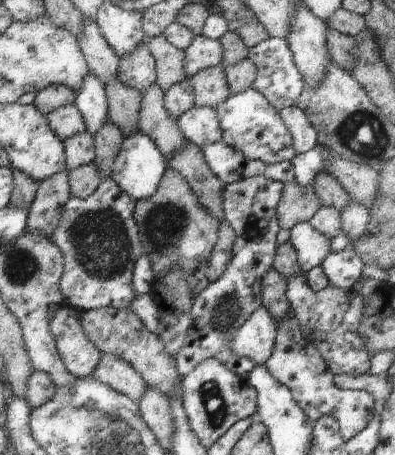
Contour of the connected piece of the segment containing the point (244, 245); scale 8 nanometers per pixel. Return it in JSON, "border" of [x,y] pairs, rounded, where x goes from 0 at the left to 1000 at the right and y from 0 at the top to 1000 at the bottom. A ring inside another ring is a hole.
{"border":[[[676,385],[615,393],[567,411],[562,459],[567,479],[595,508],[597,525],[585,547],[585,574],[572,582],[562,609],[532,620],[491,655],[484,679],[484,721],[463,749],[458,771],[443,780],[446,811],[463,833],[509,793],[542,787],[559,793],[580,815],[620,835],[643,800],[625,785],[605,785],[585,771],[585,741],[600,736],[600,723],[625,708],[641,684],[661,670],[661,609],[686,591],[701,516],[711,503],[701,484],[699,457],[716,424],[719,404],[681,393]]]}

